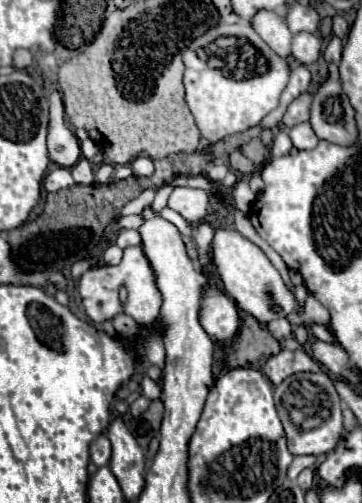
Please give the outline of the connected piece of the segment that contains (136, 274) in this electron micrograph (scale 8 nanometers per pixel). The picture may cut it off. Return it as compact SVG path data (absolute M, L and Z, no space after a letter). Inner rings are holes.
M140 246L134 248L126 248L124 250L124 260L116 266L92 266L88 272L84 272L80 276L78 282L78 294L82 298L84 304L84 312L88 314L90 320L94 320L96 324L112 320L118 314L128 314L132 316L140 326L148 326L152 322L156 322L160 306L162 306L162 294L156 288L156 282L152 282L152 274L150 274L150 264L148 258L144 256ZM126 286L128 290L128 300L122 306L120 298L118 298L118 288Z

